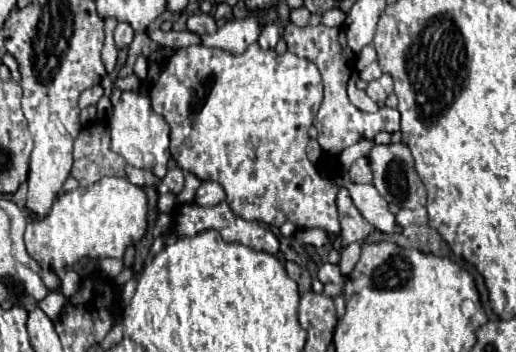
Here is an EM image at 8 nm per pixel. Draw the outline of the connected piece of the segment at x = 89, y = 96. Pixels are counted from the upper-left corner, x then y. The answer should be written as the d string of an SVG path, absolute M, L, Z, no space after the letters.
M94 85L92 89L86 89L82 95L80 95L80 107L90 107L90 105L96 105L98 99L104 95L104 87L102 85Z

